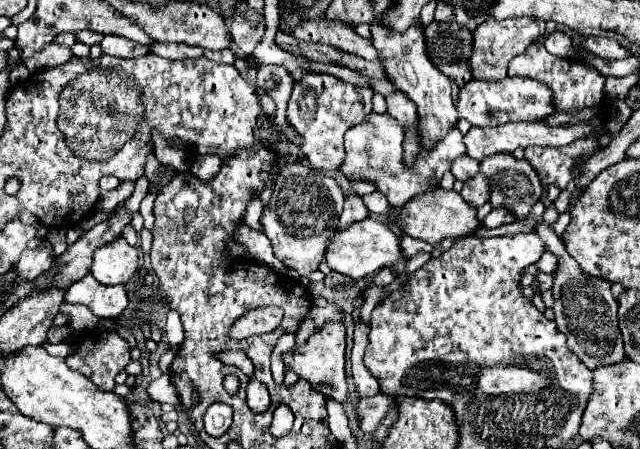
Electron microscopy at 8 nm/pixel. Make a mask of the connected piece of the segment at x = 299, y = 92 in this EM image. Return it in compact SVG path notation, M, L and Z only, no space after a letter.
M307 75L303 83L295 83L293 95L287 107L287 119L303 135L303 155L311 167L321 171L335 171L345 157L343 135L349 127L363 121L371 113L371 89L353 87L333 75Z

